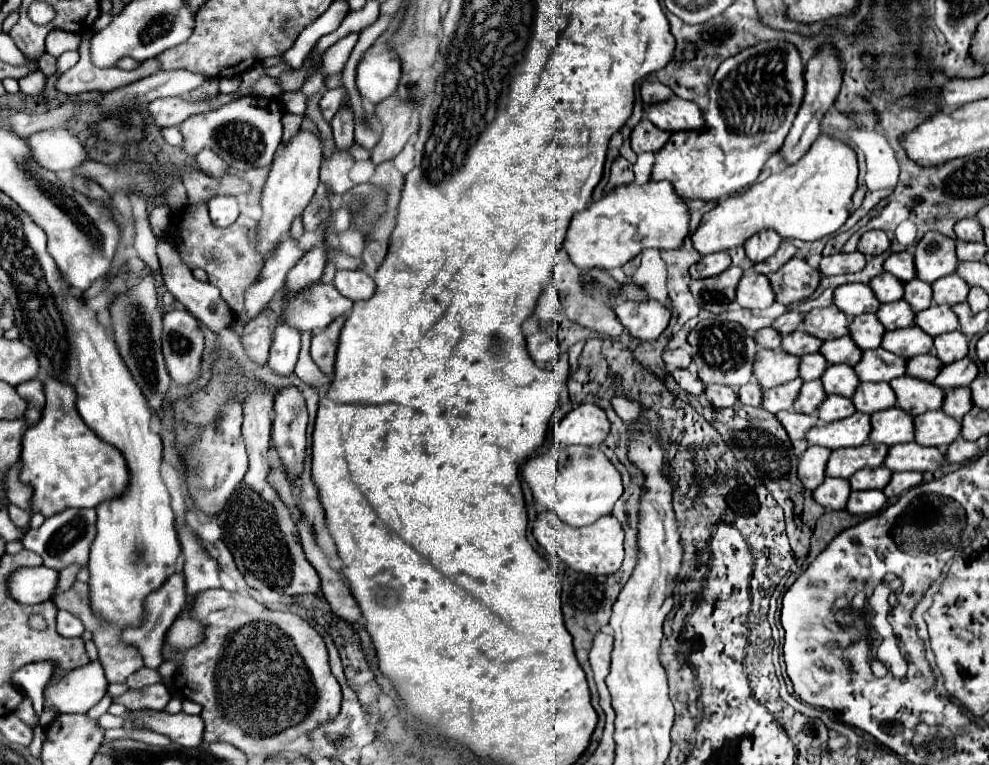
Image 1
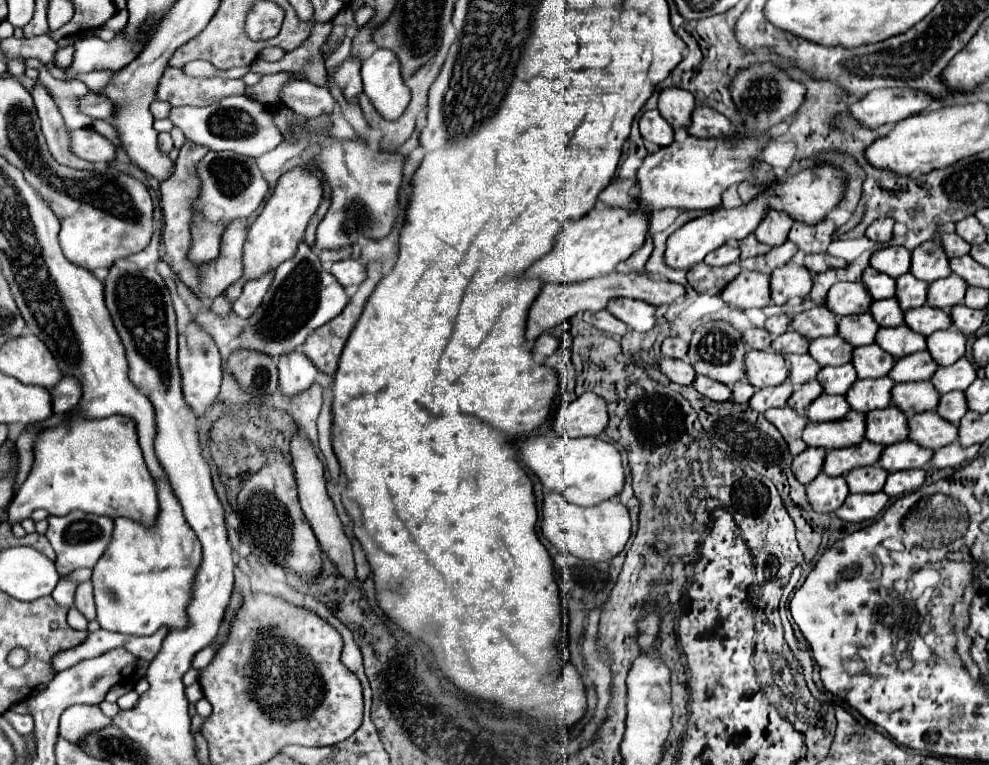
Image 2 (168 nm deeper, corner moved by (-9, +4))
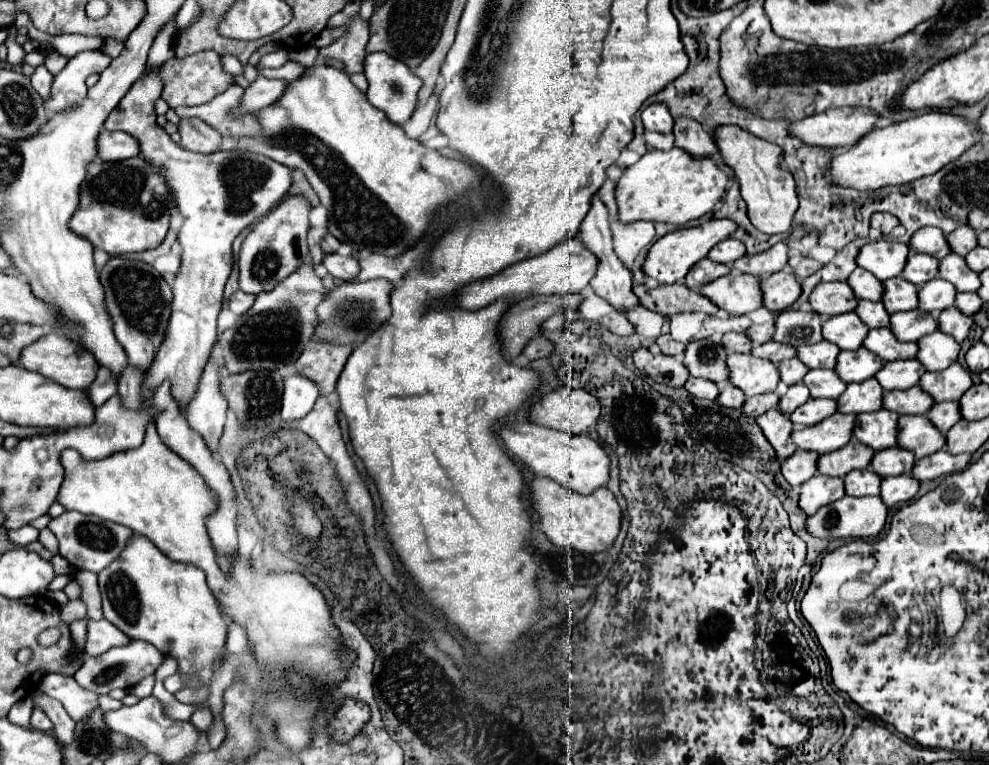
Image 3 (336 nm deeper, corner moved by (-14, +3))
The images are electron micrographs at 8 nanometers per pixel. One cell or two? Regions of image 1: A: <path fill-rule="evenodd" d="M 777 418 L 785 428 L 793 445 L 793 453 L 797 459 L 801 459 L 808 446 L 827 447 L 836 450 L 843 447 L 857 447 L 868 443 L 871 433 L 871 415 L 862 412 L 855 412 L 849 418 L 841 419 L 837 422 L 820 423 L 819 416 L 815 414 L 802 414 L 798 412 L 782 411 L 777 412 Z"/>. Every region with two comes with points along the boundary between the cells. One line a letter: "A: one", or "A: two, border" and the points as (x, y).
A: two, border (819, 423), (805, 434), (808, 445)

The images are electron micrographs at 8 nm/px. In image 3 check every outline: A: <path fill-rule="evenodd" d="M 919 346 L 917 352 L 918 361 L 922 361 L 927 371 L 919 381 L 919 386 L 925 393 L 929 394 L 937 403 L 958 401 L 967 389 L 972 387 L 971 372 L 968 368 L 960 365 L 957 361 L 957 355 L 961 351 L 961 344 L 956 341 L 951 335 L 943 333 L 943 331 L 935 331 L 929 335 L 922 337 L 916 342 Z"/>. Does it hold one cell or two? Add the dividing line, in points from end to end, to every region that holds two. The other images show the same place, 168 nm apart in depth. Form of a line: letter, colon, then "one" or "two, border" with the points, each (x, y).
A: two, border (956, 362), (952, 362), (940, 370), (927, 371)

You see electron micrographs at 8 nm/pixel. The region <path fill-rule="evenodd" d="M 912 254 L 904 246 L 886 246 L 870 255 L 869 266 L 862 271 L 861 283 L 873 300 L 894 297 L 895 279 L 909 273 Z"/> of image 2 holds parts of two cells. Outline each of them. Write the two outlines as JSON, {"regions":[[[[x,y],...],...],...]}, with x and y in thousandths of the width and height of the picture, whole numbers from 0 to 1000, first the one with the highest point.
{"regions":[[[[896,322],[880,333],[879,346],[888,356],[906,365],[919,357],[922,332],[914,322]]],[[[880,346],[872,354],[871,370],[876,375],[883,392],[901,390],[906,383],[905,365],[893,356],[888,356]]]]}

